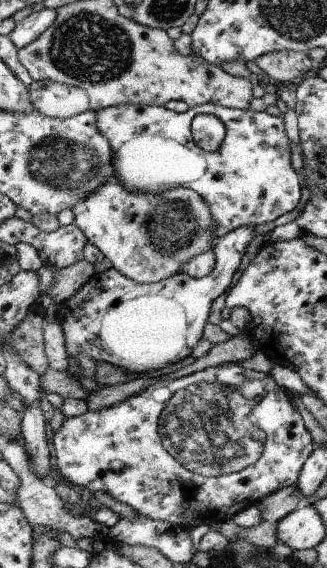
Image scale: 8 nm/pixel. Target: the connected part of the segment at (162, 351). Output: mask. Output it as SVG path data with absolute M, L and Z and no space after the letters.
M250 224L239 226L217 239L211 248L214 268L204 277L192 278L176 272L160 282L138 284L118 274L118 270L108 268L94 273L84 286L61 302L56 322L62 329L66 355L78 363L80 386L88 394L101 388L94 384L96 374L92 366L102 360L122 364L126 370L144 377L181 365L202 339L213 300L230 288L232 276L240 266L240 257L253 238L252 230Z

